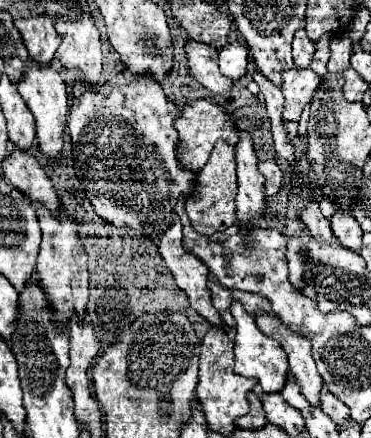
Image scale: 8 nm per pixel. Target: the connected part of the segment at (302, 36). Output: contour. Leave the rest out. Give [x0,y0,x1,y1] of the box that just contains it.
[294,27,314,67]

